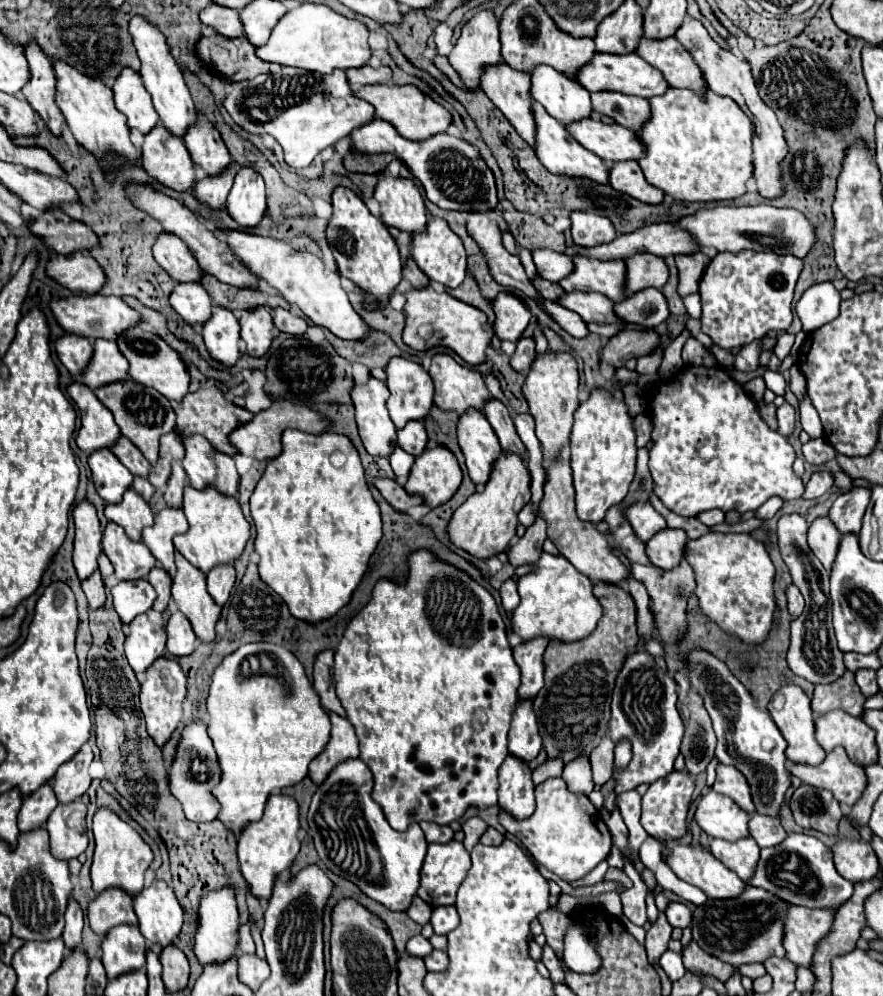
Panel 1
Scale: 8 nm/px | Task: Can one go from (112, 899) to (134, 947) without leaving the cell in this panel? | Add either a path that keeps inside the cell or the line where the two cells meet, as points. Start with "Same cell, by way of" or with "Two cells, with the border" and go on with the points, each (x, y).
Two cells, with the border (102, 937), (105, 937), (106, 931), (109, 931), (111, 928), (114, 928), (115, 926), (120, 926), (121, 924), (138, 925)

